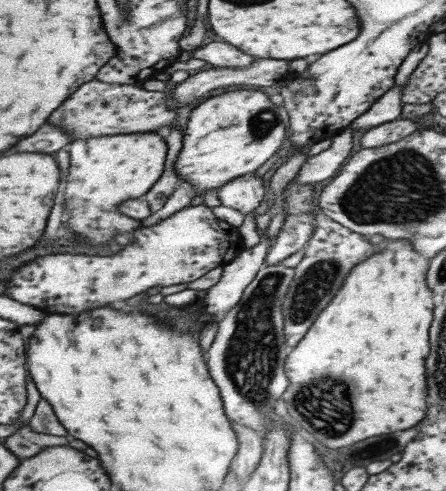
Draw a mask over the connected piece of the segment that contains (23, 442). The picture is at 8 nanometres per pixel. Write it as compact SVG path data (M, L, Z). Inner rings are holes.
M27 424L17 428L17 432L13 436L17 436L17 438L9 436L5 440L5 448L9 448L9 452L13 452L17 458L31 458L33 454L37 454L45 446L63 446L63 444L67 444L65 438L59 438L59 436L51 438L51 436L45 436L45 434L37 434L33 430L29 430Z

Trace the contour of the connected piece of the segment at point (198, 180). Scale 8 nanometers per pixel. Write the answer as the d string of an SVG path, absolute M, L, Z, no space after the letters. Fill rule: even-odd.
M231 90L209 96L189 112L183 148L175 162L177 176L191 180L201 196L207 188L221 188L237 176L255 174L281 148L287 130L289 120L283 108L277 108L263 92Z

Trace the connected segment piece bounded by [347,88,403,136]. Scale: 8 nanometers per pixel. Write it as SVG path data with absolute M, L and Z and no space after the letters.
M391 88L377 102L373 102L363 116L355 118L355 122L351 122L347 126L349 134L361 136L371 128L377 128L381 124L389 124L389 122L397 120L401 116L401 106L403 106L401 104L401 90L403 88Z

